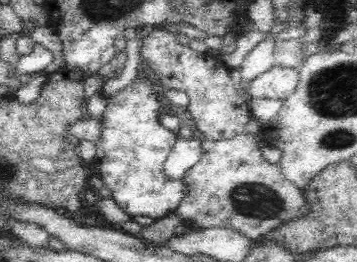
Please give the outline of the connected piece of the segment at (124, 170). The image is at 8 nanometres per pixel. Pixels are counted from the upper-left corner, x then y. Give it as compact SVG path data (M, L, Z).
M143 69L130 85L106 98L106 109L100 123L100 139L94 163L98 177L104 187L110 189L111 197L120 209L132 218L138 215L159 220L180 205L187 194L182 182L168 179L162 172L162 165L172 146L181 134L168 130L160 123L160 115L166 112L168 101L162 97L163 87L156 83L154 74Z

